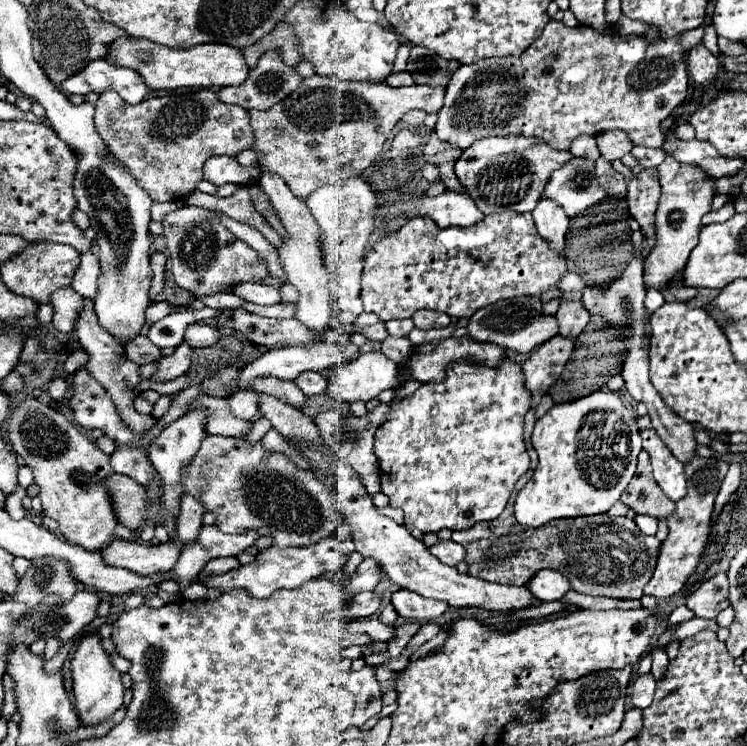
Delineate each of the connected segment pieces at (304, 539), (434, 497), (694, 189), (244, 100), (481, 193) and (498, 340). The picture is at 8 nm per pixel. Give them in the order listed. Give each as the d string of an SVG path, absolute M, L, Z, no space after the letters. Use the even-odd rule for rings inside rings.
M205 436L205 442L201 442L201 450L195 454L193 462L189 462L189 466L185 466L185 474L181 474L181 484L183 484L183 494L191 494L195 498L199 498L199 502L203 504L205 512L213 512L215 514L215 526L221 528L223 532L229 534L243 534L249 530L257 530L259 536L271 536L273 544L279 548L287 548L287 546L311 546L327 536L331 536L335 532L335 528L341 522L341 506L337 506L337 496L333 494L333 484L327 480L319 480L315 476L313 470L301 470L297 466L293 466L291 458L281 454L281 452L269 452L261 446L261 442L255 444L247 444L245 438L225 438L225 436Z
M505 358L497 368L489 368L489 366L483 366L483 364L473 362L473 360L457 360L457 362L447 366L443 382L421 384L413 396L409 396L405 400L393 400L389 404L389 414L387 414L385 424L379 426L379 430L375 432L373 450L375 450L375 456L379 460L379 468L381 468L381 492L389 498L389 506L401 508L405 512L403 524L407 526L407 530L417 528L423 534L429 534L429 532L437 534L443 528L467 530L477 522L495 520L505 510L505 504L515 488L515 482L529 470L529 454L527 454L527 446L523 442L523 424L525 424L525 414L529 408L531 408L531 394L529 394L529 390L525 390L521 366L511 362L509 358Z
M665 158L661 166L657 166L659 182L661 182L661 198L657 208L657 244L645 260L645 286L661 290L671 282L671 278L685 268L685 262L691 250L697 246L701 232L701 218L711 210L713 202L713 182L709 174L705 174L699 166L681 164L675 158Z
M269 52L269 54L261 56L259 66L249 72L249 78L247 78L245 84L221 88L217 92L217 96L219 96L221 102L225 102L225 104L237 104L237 106L241 106L245 110L269 110L271 106L275 106L277 102L281 102L283 98L287 98L295 88L299 88L301 82L303 82L303 78L293 68L289 68L281 60L281 56L277 52Z
M493 136L481 138L463 150L461 158L455 162L455 174L483 214L501 214L509 210L525 214L533 210L533 202L539 202L549 174L567 160L571 160L571 152L555 150L541 138Z
M513 298L513 300L501 300L493 306L477 310L471 316L467 330L469 330L469 336L473 340L491 342L491 344L497 344L501 348L511 348L515 352L529 354L537 346L541 346L543 342L553 338L559 332L559 326L557 326L555 316L547 316L543 312L541 298Z

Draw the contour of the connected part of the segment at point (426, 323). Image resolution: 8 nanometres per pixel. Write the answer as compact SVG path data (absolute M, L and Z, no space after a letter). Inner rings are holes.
M421 310L421 312L413 314L413 322L415 322L415 328L427 330L427 328L445 328L445 326L449 326L451 318L447 314L441 314L441 312Z

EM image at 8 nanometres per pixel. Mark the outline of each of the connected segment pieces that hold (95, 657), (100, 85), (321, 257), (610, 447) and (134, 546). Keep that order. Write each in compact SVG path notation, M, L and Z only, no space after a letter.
M87 632L79 640L79 646L71 658L71 674L73 674L75 704L83 724L97 726L123 706L125 688L121 684L121 672L111 664L111 658L101 646L101 636L97 632Z
M107 58L89 62L79 74L67 78L61 88L67 94L101 94L105 90L115 90L129 104L139 104L149 94L149 88L135 70L115 66Z
M263 170L259 186L265 190L265 194L271 200L271 206L275 210L275 214L279 216L283 228L287 230L287 238L283 240L279 252L281 258L281 266L285 270L287 282L293 284L299 290L299 302L297 302L297 312L295 318L305 324L311 330L325 330L329 324L329 314L331 314L331 306L329 306L329 268L325 262L325 252L323 252L323 242L321 242L321 228L317 226L317 222L313 220L309 208L305 206L305 200L295 200L295 196L291 194L291 190L287 188L287 184L277 176L271 174L267 170Z
M601 388L573 402L555 404L535 422L531 444L539 454L539 466L515 500L515 518L519 524L529 528L545 526L547 522L559 518L605 514L621 498L623 490L631 482L637 466L637 456L641 452L641 436L635 414L625 408L621 398L609 388Z
M113 540L105 550L101 550L105 562L133 570L135 574L153 574L161 570L171 570L179 558L179 546L173 542L151 546L133 540Z

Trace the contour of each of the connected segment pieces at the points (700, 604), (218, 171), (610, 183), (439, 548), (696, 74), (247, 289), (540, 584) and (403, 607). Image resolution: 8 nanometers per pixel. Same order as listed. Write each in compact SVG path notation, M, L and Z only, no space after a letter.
M717 574L705 580L689 598L687 606L699 618L715 618L729 606L729 582L727 574Z
M211 156L203 166L203 174L215 186L223 186L229 182L231 184L253 184L259 180L259 168L243 168L231 156Z
M599 158L597 160L597 166L595 166L595 176L597 176L597 182L601 184L601 188L609 194L609 196L625 196L625 190L627 190L627 182L625 178L613 170L611 162L609 160L603 160Z
M439 540L433 548L429 548L429 552L447 566L457 566L465 558L465 548L453 540L447 540L447 542Z
M697 44L695 48L689 50L687 68L689 68L693 82L703 86L703 84L711 84L715 80L715 76L719 72L719 62L703 44Z
M241 284L233 290L225 290L227 294L237 294L239 298L255 304L279 304L279 288L263 286L263 284Z
M541 570L541 572L537 572L527 586L541 602L561 600L571 590L569 580L557 570Z
M395 590L391 604L399 612L399 616L417 622L429 622L439 618L449 606L441 600L427 600L421 594L413 594L411 590Z

